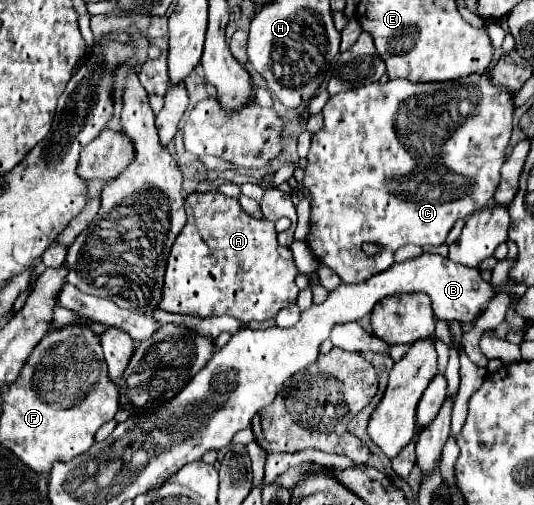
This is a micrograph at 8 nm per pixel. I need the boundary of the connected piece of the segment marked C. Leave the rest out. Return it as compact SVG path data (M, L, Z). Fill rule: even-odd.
M487 73L471 75L467 79L457 79L455 83L411 83L405 79L389 81L385 85L369 83L365 87L329 97L329 101L323 107L323 127L311 139L311 149L307 155L307 167L303 177L303 187L307 189L311 199L311 231L307 235L307 245L311 247L319 263L333 269L343 279L343 283L361 283L377 273L387 271L395 263L393 261L395 251L407 243L419 247L443 245L455 221L465 219L475 211L483 209L493 197L499 185L499 171L505 161L505 149L511 137L511 119L513 119L513 95L503 91L503 87L495 87L491 79L487 79ZM363 243L373 243L379 247L379 251L375 255L369 255L363 251Z

